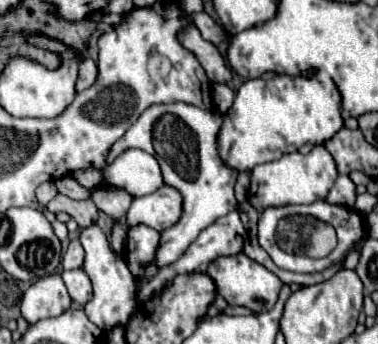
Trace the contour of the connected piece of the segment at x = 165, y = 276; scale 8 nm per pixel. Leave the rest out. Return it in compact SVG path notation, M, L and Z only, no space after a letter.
M231 211L223 217L219 217L215 223L211 223L209 227L205 227L199 237L189 245L189 249L173 263L173 265L167 265L165 269L159 269L157 275L139 287L139 293L137 293L137 299L139 301L145 301L149 299L153 293L157 293L157 289L161 289L161 285L167 285L169 283L169 277L173 277L173 273L193 273L193 271L201 271L205 273L209 261L213 261L215 257L221 257L221 255L237 255L243 251L243 243L247 239L247 231L239 219L239 211Z

